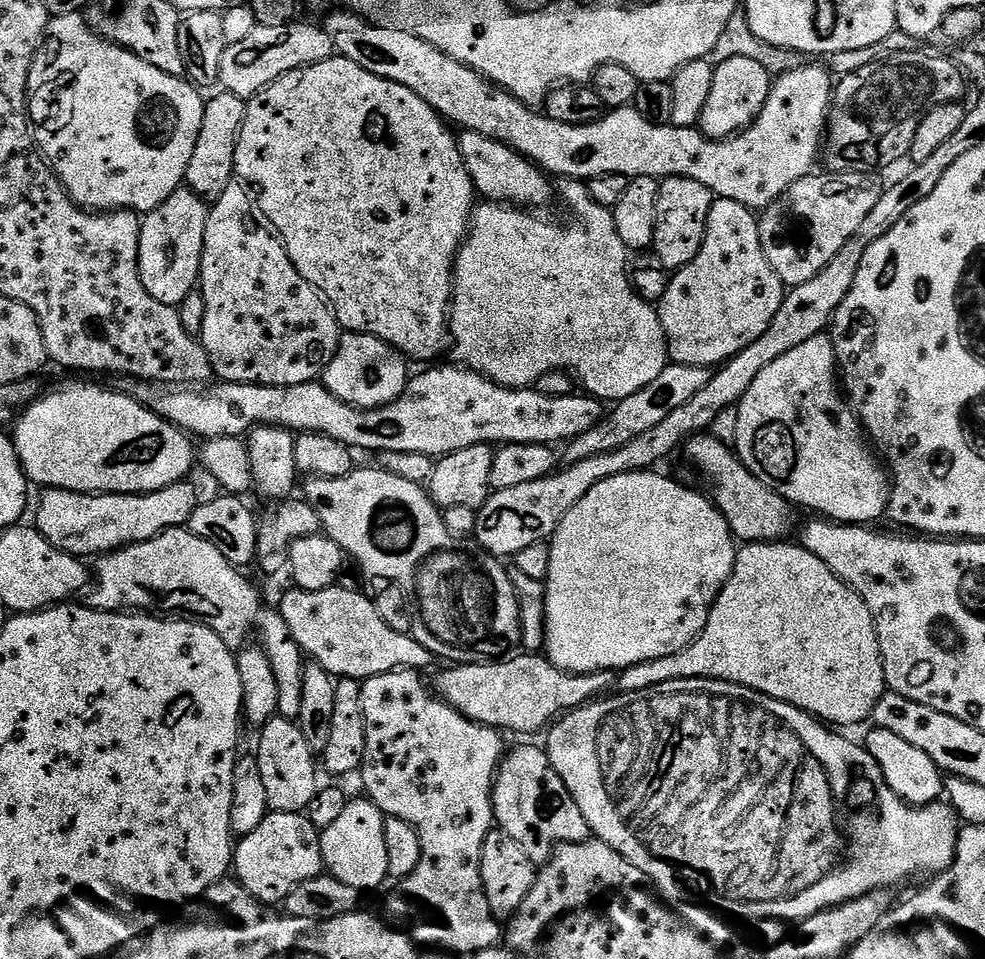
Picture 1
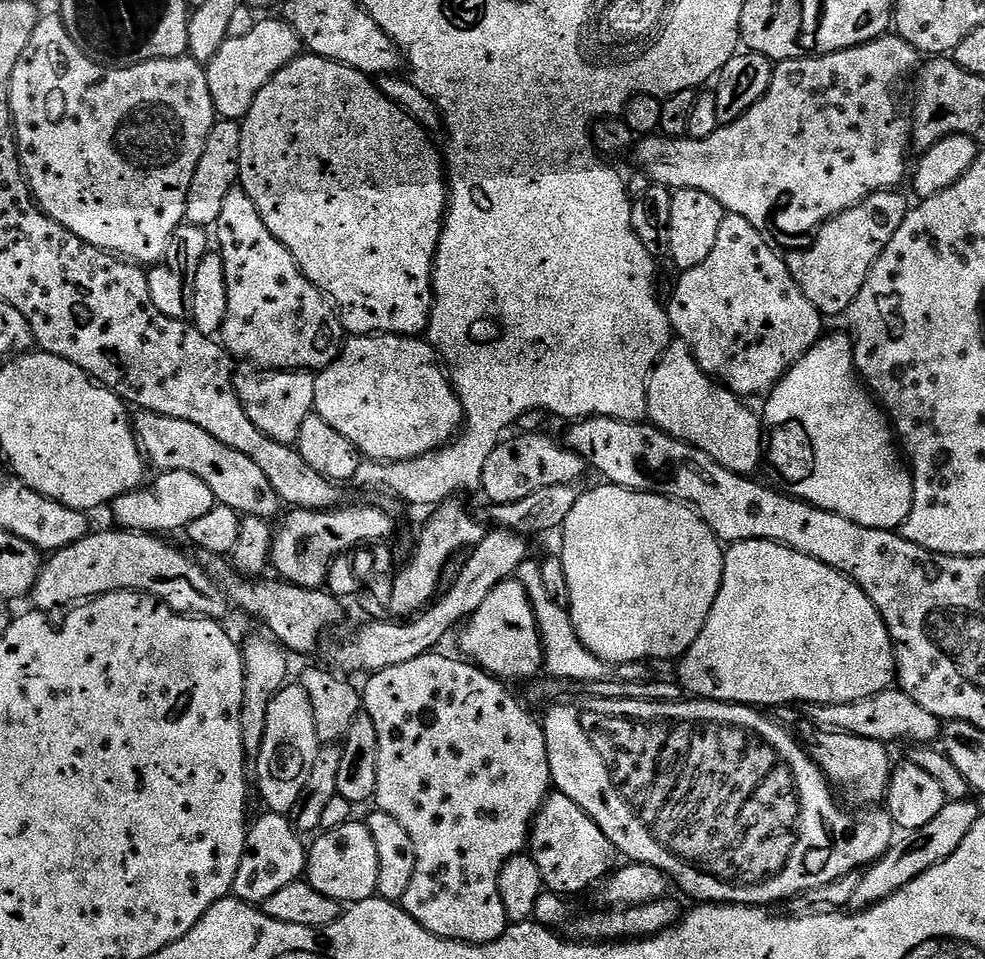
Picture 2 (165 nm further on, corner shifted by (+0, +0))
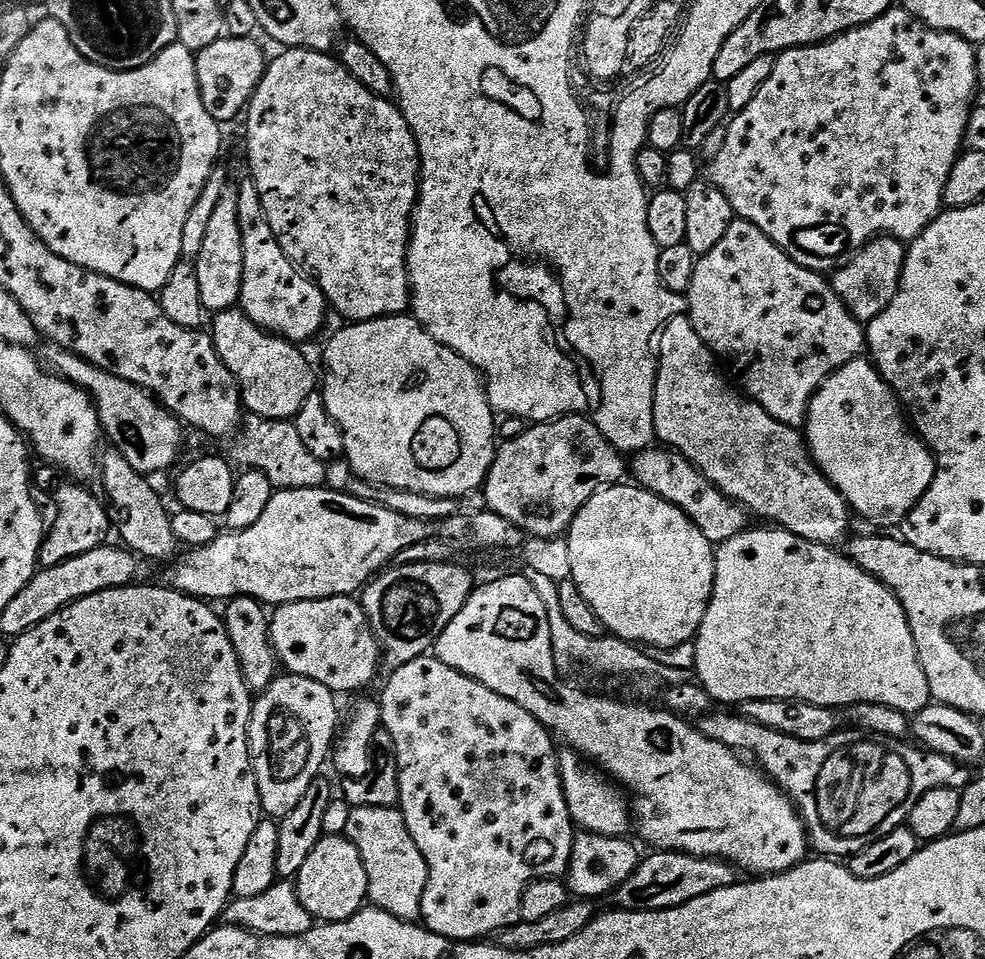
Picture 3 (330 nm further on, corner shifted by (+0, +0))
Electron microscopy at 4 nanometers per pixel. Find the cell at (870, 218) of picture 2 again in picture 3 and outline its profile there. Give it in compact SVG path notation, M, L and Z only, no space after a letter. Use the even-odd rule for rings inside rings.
M878 236L875 240L869 240L866 247L831 273L830 283L834 294L838 294L846 310L850 310L856 320L867 322L878 318L878 314L882 314L882 310L886 310L894 300L904 269L905 251L905 245L893 236Z

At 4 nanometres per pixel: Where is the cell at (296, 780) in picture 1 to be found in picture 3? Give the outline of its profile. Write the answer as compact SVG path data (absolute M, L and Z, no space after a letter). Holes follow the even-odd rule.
M291 674L277 675L272 681L271 686L265 692L259 693L255 697L252 705L252 717L248 723L248 753L252 756L252 769L256 775L256 785L258 786L258 794L260 795L260 807L263 815L268 818L283 818L288 816L298 802L302 801L302 796L306 794L306 790L310 787L310 782L314 782L316 776L321 775L323 764L329 759L330 753L334 748L334 741L338 736L338 720L336 724L336 700L337 693L330 691L326 686L322 686L322 682L314 682L314 678L302 678L301 676L293 676Z

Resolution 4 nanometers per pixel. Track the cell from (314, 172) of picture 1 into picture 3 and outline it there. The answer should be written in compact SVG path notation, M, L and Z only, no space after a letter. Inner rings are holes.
M290 48L281 51L281 56L276 61L269 63L264 69L264 77L260 79L259 86L256 87L252 94L252 101L248 103L246 109L246 117L248 116L248 168L250 178L256 184L258 190L258 198L262 202L262 210L266 210L266 218L270 222L270 230L274 230L274 238L278 242L278 246L282 246L282 250L286 254L286 258L290 258L290 262L296 265L301 272L309 275L315 280L317 286L322 290L325 300L328 301L331 311L337 312L340 316L345 316L345 321L359 322L361 320L380 320L383 316L398 316L407 313L410 308L410 285L408 283L408 242L412 225L414 223L414 213L418 207L418 197L420 194L420 151L416 145L414 134L410 130L410 126L406 122L406 118L400 113L399 107L391 99L383 96L375 96L370 94L370 90L366 90L366 86L362 86L362 82L358 82L354 78L350 78L348 71L340 65L339 59L335 55L326 52L311 52L309 48Z

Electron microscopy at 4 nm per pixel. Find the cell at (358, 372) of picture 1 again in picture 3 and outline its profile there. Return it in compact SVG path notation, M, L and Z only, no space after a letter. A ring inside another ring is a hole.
M411 315L383 316L380 320L361 320L349 323L348 328L340 328L328 340L324 348L324 372L322 368L322 391L326 410L342 426L344 435L344 456L349 466L356 474L368 480L371 484L378 484L382 488L397 488L410 490L419 496L434 496L438 500L455 500L471 497L471 492L479 493L484 487L484 480L488 476L490 466L496 457L498 439L496 440L496 420L494 409L488 400L485 385L482 383L481 373L466 358L462 358L454 350L442 346L429 334Z

